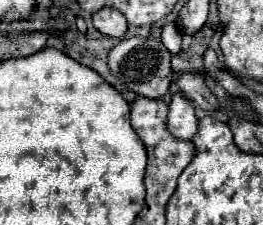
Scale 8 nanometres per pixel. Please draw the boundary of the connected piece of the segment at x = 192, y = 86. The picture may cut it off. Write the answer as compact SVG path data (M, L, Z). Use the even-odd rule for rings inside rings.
M182 74L178 80L180 90L184 92L186 98L190 98L196 106L202 110L216 110L218 108L218 98L210 92L210 88L204 84L204 78L198 74Z

